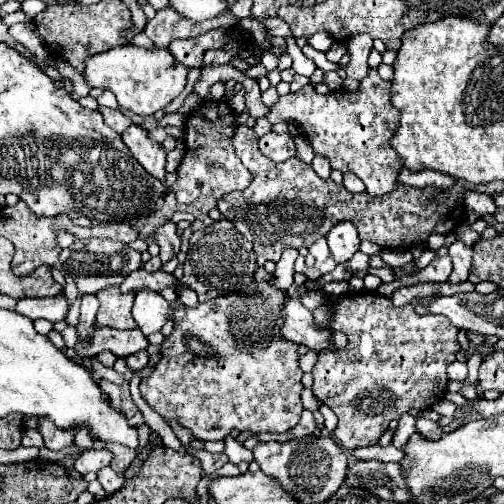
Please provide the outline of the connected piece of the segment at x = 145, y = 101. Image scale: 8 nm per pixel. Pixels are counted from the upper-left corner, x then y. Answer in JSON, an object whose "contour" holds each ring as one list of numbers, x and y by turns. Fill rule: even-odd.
{"contour":[[125,44,97,56,87,56,83,76,89,86,111,90,121,108,127,108,135,114,151,116,157,110,163,110,173,98,177,98,185,90,187,70,189,68,185,68,183,64,177,64,169,50,145,50,133,44]]}

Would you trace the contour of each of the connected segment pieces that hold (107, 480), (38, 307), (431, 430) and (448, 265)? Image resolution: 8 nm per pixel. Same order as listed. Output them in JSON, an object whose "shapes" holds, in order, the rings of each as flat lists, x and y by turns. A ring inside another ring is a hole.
{"shapes":[[[105,466,105,468,101,468,101,470,97,472,97,480,101,482,101,486,105,488,107,494,117,492,117,490,123,486,123,482,125,482,123,474,115,474,109,466]],[[63,294,55,298,25,298,25,300,19,300,15,308,17,314,23,314,31,320,45,318,51,322,63,320,67,316,67,310,69,310,69,304]],[[417,418,417,432,419,432,421,436,425,436,427,440,437,440,437,438,443,434,443,430,439,428,437,422,425,420,425,418]],[[451,256,435,258,427,268,417,272,417,282,447,282,451,270,453,270]]]}

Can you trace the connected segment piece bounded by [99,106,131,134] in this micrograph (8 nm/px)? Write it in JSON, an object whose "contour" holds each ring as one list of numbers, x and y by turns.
{"contour":[[101,106,99,112,103,114,105,124,109,124,109,128,113,128,117,134,121,134,121,132,131,124,131,120,129,120,123,112,119,112,119,110,113,110,113,108,105,108,105,106]]}

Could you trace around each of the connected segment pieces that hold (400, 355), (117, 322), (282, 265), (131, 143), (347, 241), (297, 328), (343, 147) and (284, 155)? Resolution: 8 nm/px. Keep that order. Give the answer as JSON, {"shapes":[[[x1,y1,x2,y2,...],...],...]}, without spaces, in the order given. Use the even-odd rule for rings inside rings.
{"shapes":[[[375,292,347,294,333,300,333,320,331,330,341,330,347,334,345,350,325,350,313,368,313,394,317,400,327,404,339,418,335,428,335,438,349,450,361,446,377,444,379,436,387,430,391,420,397,420,409,408,427,410,439,402,447,392,447,366,455,362,459,350,457,328,449,324,447,316,425,314,419,316,411,304,393,308,389,298,377,296]],[[117,286,107,288,105,292,97,292,97,298,101,302,97,312,97,326,111,326,119,330,133,330,137,328,131,308,135,300,135,292,117,292]],[[285,250,281,260,277,262,277,270,273,274,273,286,281,288,281,290,289,290,289,286,293,284,293,264,295,264,295,258,299,256,297,250]],[[131,124,123,134,121,134,125,146,131,150,133,158,157,180,165,180,165,150,161,144,149,138,147,130]],[[345,220,341,224,335,224,329,234,327,234,327,242,329,242,329,250,335,258,337,264,347,262,357,250,359,250,359,236,357,230,353,226,353,222]],[[287,296,283,306,281,306,281,316,283,316,283,326,281,326,281,334,297,344,305,344,307,348,313,348,317,352,331,348,329,338,331,332,329,330,321,330,315,322,313,322,313,314,311,310,307,310,301,304,299,296]],[[371,68,369,76,361,80,357,92,335,90,319,94,313,84,307,84,295,94,281,96,269,108,265,118,271,124,295,122,299,132,311,142,315,154,327,158,333,170,357,174,371,196,383,196,395,188,397,172,403,168,403,162,389,144,399,126,399,110,391,104,389,86,391,82,381,80,375,68]],[[269,132,269,134,261,136,259,138,259,150,261,150,261,154,265,154,267,158,271,158,275,162,285,162,291,156,295,156,293,138,287,132,285,134]]]}

